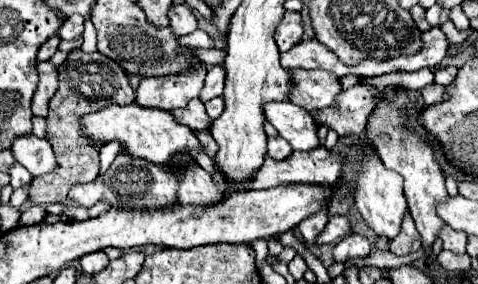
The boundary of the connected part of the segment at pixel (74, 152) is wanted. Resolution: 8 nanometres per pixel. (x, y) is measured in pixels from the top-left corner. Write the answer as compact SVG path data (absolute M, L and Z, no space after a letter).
M80 48L72 50L70 58L62 66L58 66L58 74L60 86L50 100L46 116L46 138L56 154L58 170L32 180L30 202L40 206L64 202L72 184L86 184L98 176L98 148L92 148L88 140L80 136L80 116L106 108L108 104L130 104L136 98L124 70L100 52L86 54Z

